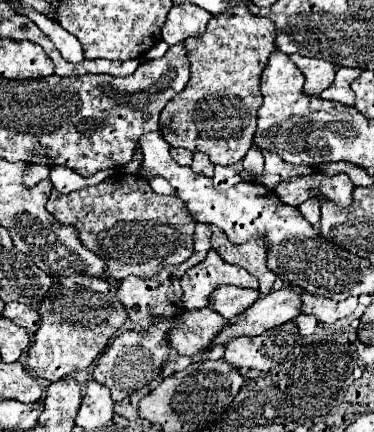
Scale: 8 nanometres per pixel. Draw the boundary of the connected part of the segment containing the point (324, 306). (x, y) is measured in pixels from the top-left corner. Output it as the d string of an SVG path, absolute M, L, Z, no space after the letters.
M304 292L302 294L302 312L304 314L314 314L320 322L332 324L344 316L348 316L358 304L358 298L346 298L342 302L324 298L324 296L314 296Z

